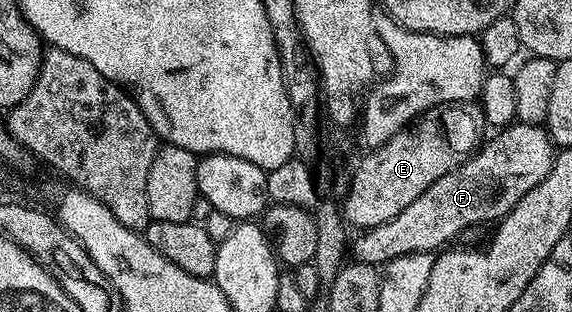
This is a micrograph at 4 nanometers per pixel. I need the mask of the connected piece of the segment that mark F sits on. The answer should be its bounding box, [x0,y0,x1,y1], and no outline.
[347,122,555,265]

